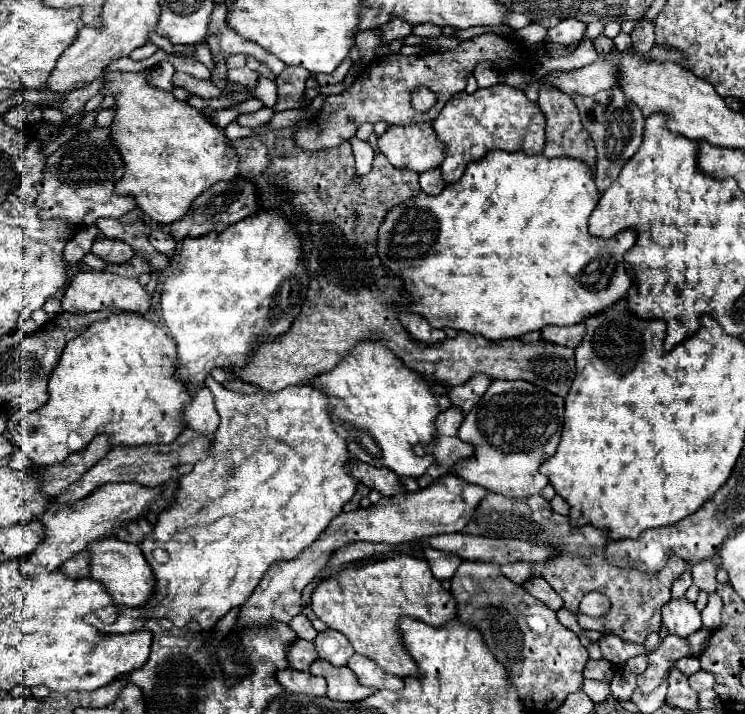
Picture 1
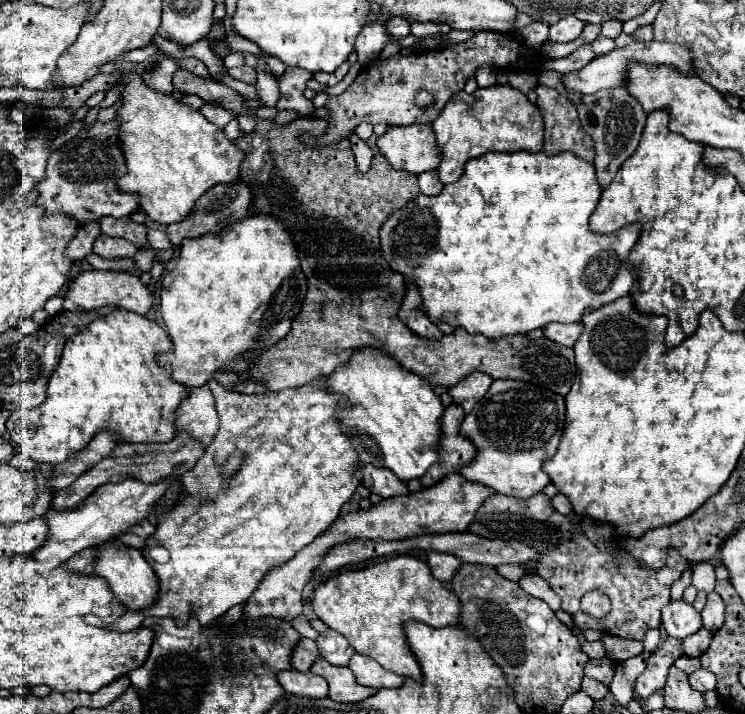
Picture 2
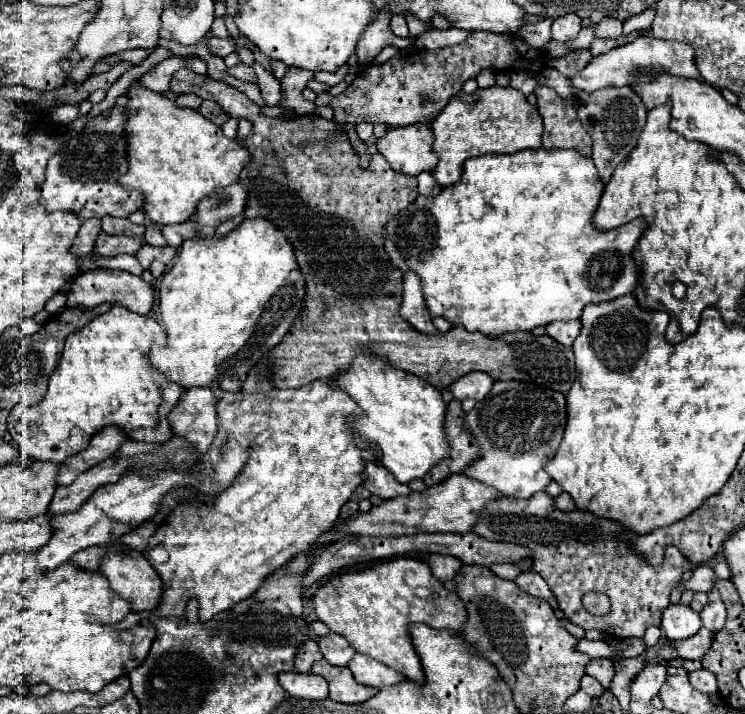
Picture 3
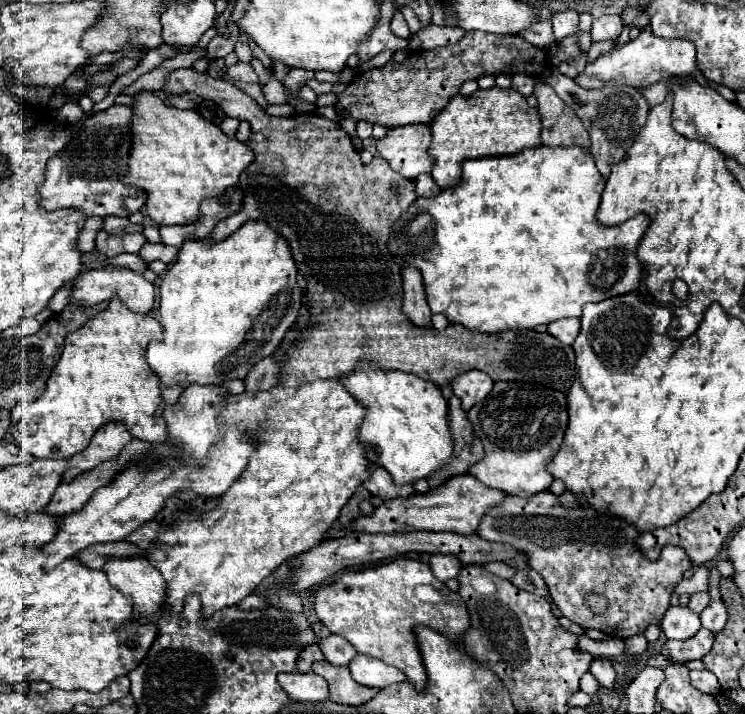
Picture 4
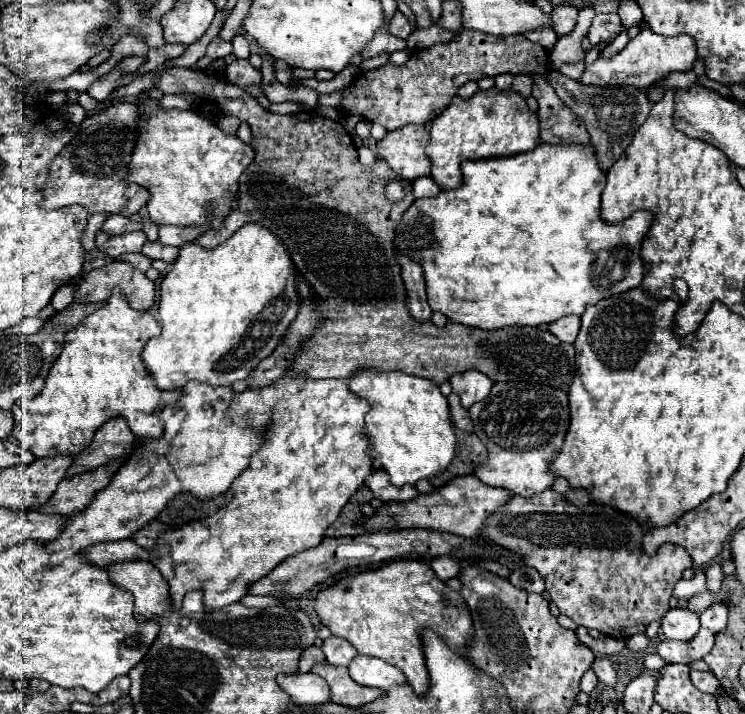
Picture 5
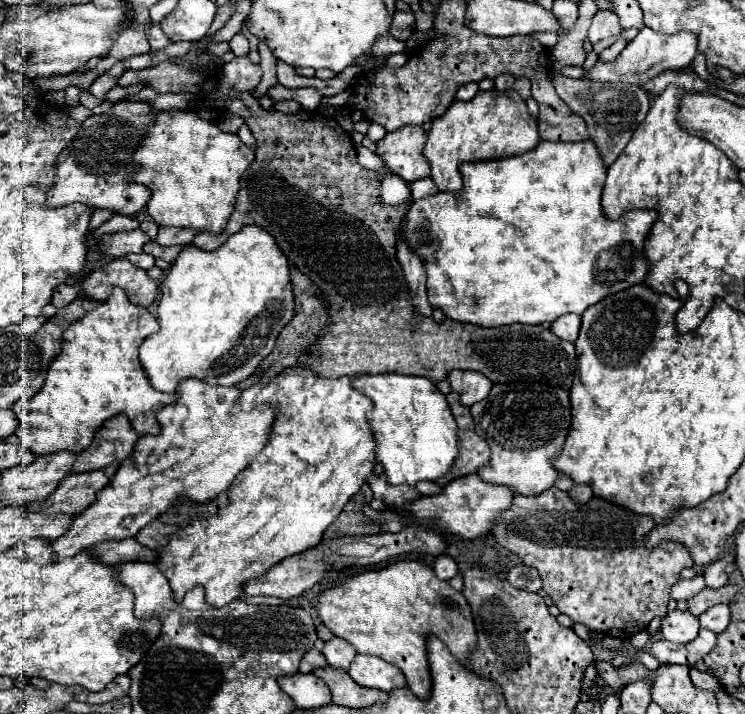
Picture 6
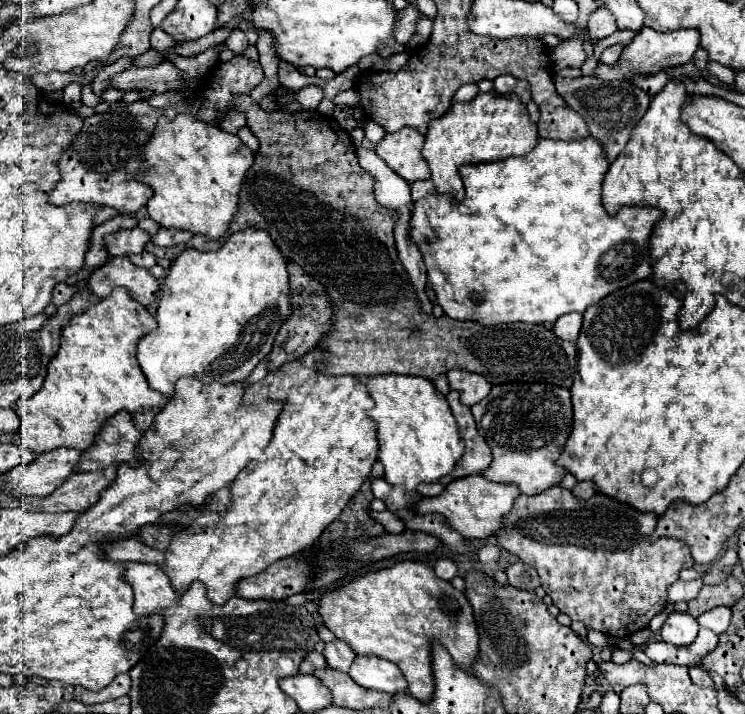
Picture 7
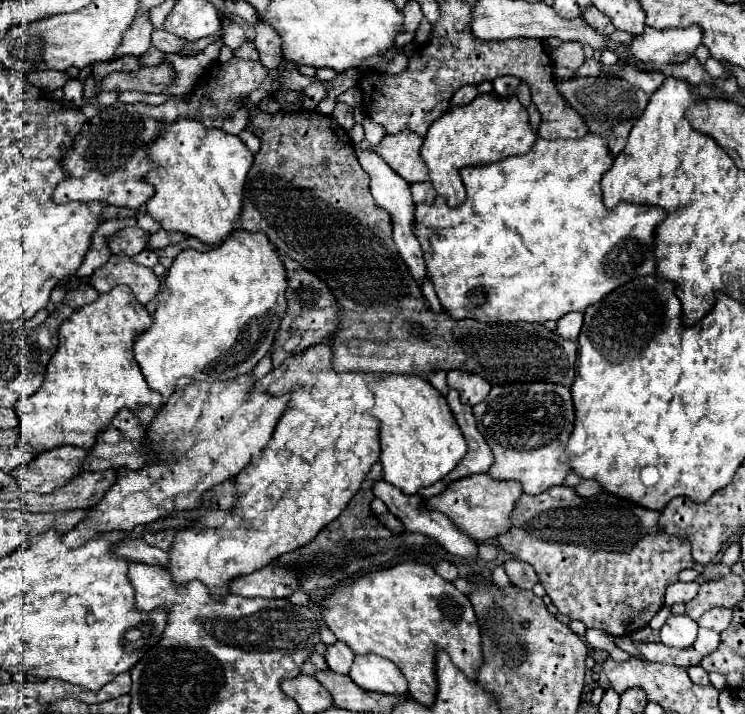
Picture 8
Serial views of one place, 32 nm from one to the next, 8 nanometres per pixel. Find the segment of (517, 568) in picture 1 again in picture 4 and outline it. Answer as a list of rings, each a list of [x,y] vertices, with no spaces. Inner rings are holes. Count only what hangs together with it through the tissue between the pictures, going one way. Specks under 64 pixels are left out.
[[[490,562],[490,564],[484,564],[484,568],[488,568],[494,576],[500,576],[500,578],[512,578],[514,576],[514,568],[510,568],[508,564],[502,564],[502,562]]]

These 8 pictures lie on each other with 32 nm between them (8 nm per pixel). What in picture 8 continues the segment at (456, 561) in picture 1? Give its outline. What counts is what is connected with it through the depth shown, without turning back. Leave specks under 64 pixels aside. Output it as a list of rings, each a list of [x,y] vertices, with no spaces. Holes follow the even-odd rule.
[[[440,562],[440,564],[436,566],[436,572],[438,572],[444,580],[448,580],[448,582],[454,582],[454,580],[458,578],[458,570],[456,570],[450,562]]]

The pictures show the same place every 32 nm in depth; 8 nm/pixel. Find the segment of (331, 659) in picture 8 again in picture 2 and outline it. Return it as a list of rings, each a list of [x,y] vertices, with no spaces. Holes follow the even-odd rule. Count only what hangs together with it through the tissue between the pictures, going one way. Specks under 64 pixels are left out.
[[[328,630],[326,634],[318,636],[316,644],[320,648],[322,658],[334,666],[346,666],[354,656],[354,648],[348,644],[348,640],[334,630]]]

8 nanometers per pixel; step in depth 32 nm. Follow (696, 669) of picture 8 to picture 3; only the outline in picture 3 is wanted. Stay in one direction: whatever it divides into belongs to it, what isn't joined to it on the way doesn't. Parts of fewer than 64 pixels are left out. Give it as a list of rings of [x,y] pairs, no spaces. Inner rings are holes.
[[[696,670],[696,672],[690,672],[690,684],[704,692],[704,694],[716,694],[718,692],[718,682],[716,682],[716,676],[708,670]]]

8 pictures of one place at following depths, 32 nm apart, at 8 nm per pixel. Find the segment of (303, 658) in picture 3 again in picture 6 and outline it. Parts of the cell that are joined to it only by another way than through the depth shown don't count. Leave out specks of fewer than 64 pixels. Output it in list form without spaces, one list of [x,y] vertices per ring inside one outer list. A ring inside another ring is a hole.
[[[312,648],[310,652],[304,654],[304,660],[300,662],[300,672],[312,672],[314,668],[324,668],[324,666],[326,666],[326,660],[324,660],[322,652]]]

